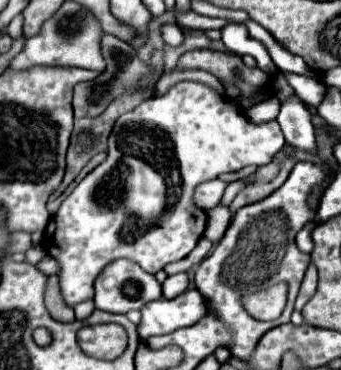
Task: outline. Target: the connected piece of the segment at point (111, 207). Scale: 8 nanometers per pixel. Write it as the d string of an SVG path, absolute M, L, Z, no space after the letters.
M180 82L164 96L144 100L132 112L122 114L108 138L108 158L78 182L50 218L42 238L42 248L60 266L60 292L66 306L74 308L84 300L92 300L96 276L112 260L128 258L138 262L146 272L156 274L166 264L188 256L206 228L206 212L192 202L194 188L200 182L218 178L224 172L236 172L248 164L264 166L282 146L284 136L276 120L252 124L244 116L244 110L198 82Z

